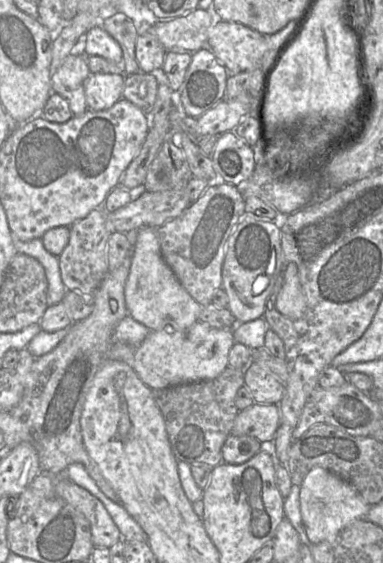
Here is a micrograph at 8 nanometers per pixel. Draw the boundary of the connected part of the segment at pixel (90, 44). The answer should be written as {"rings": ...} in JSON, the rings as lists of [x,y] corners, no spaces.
{"rings":[[[101,25],[86,32],[77,50],[86,56],[100,56],[116,65],[122,64],[123,55],[119,44]]]}

